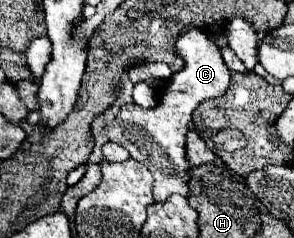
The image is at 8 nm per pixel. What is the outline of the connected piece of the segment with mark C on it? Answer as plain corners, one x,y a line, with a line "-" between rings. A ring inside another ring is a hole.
188,27
176,39
176,53
184,61
184,69
172,73
172,77
156,91
158,103
150,109
142,109
136,103
124,105
116,119
106,125
106,137
122,145
132,159
144,163
154,177
154,201
166,201
170,195
178,193
188,197
188,171
190,163
184,155
184,141
188,125
192,121
192,111
206,99
222,97
230,85
230,69
226,67
220,49
210,41
210,37
198,29

